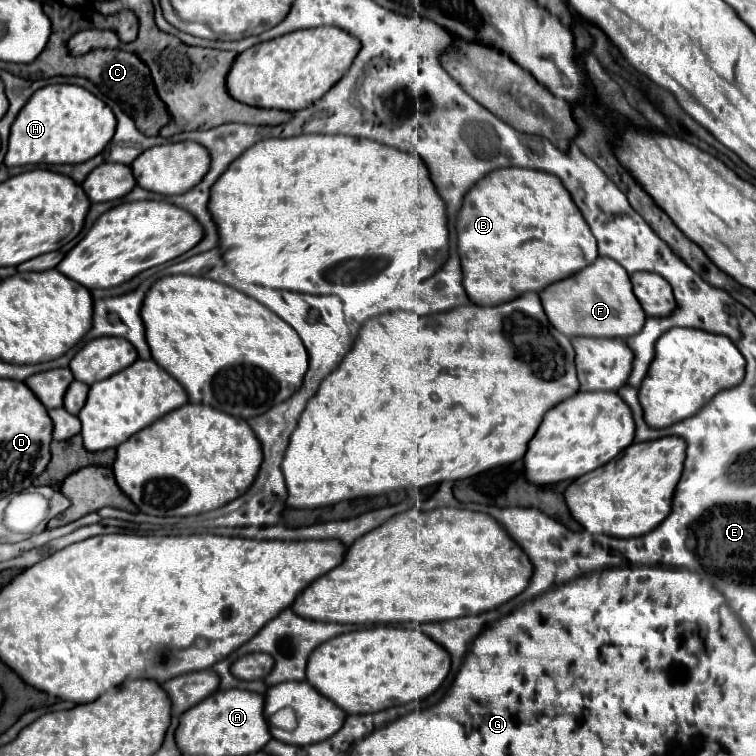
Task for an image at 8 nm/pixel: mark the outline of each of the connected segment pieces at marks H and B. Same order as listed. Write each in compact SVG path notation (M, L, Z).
M53 84L37 90L15 118L5 166L81 164L105 150L115 134L113 110L95 94L73 84Z
M497 168L489 172L465 194L455 228L463 288L477 306L497 306L525 292L541 292L551 282L583 270L597 258L595 238L585 218L573 204L561 180L549 172L529 168Z

